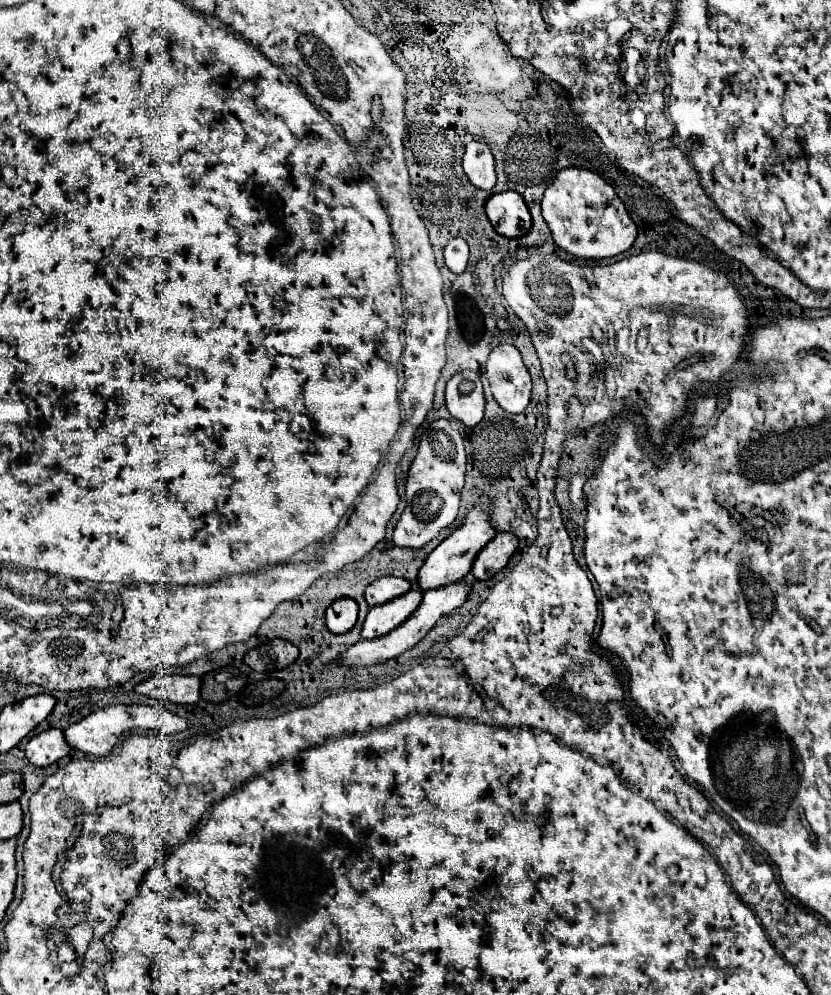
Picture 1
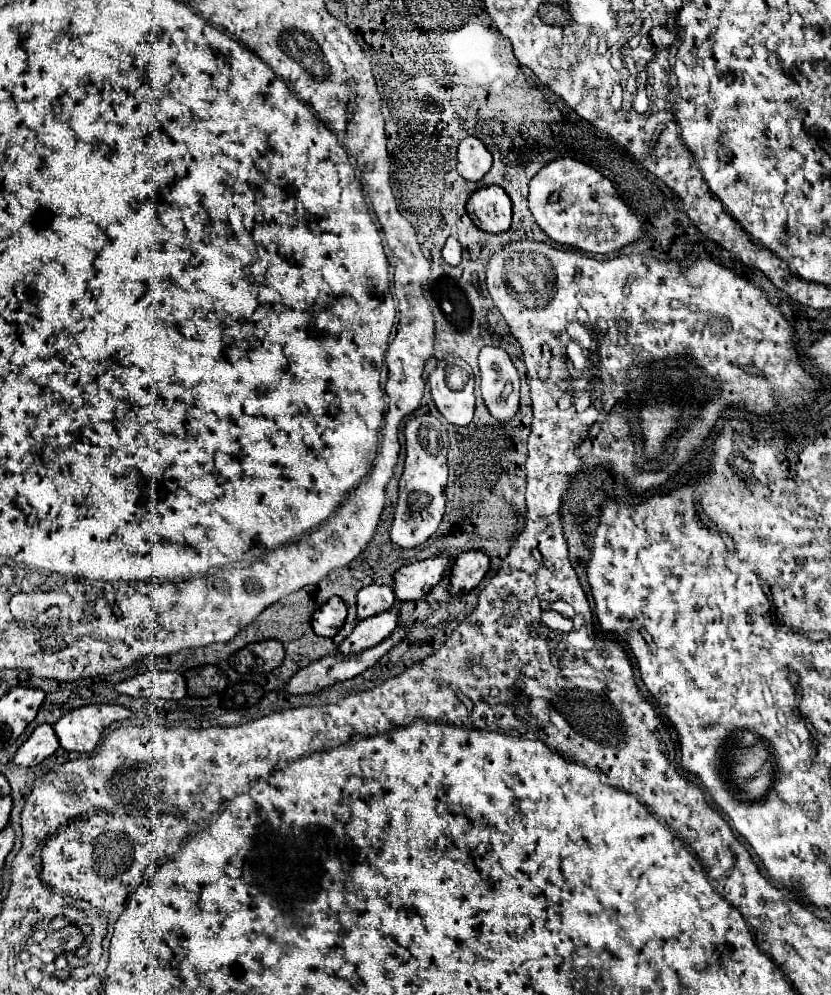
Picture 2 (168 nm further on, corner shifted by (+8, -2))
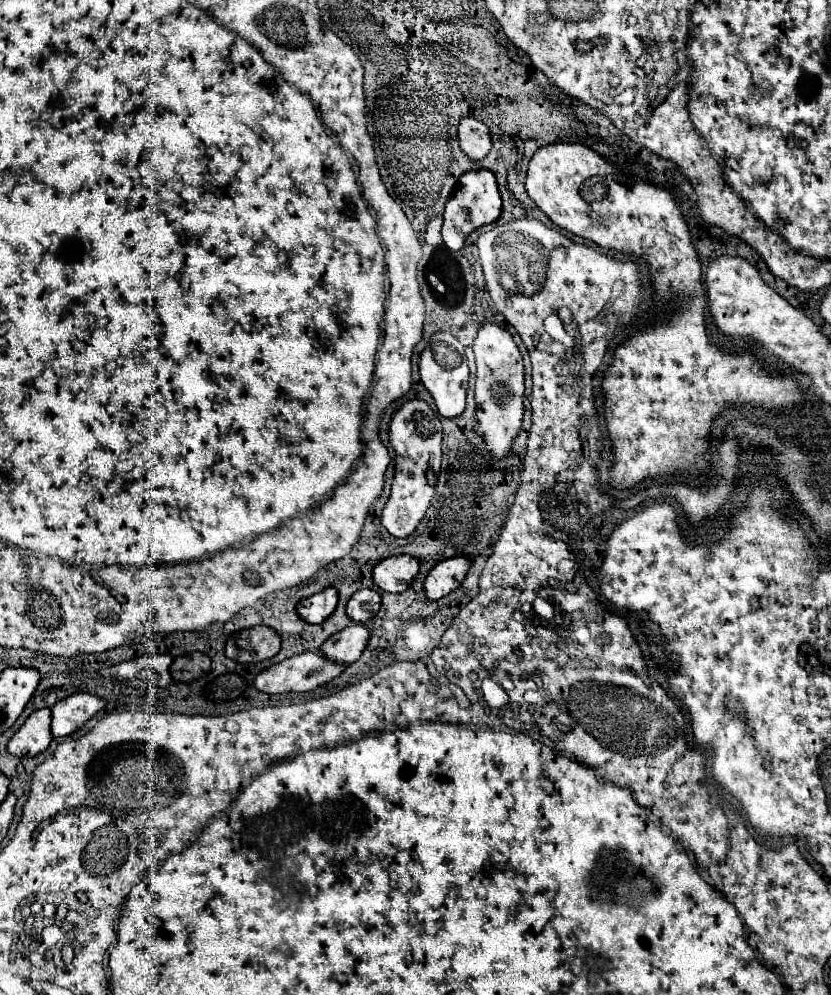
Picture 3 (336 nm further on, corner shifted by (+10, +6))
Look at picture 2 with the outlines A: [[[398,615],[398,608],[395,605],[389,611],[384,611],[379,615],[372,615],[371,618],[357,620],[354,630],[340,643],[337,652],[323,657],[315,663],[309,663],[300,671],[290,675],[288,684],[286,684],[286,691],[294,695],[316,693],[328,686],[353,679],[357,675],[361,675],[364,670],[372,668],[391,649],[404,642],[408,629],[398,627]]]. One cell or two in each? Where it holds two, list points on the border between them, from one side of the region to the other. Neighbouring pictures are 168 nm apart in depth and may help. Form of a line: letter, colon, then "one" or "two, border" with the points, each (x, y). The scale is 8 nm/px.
A: two, border (398, 627), (386, 638), (362, 651), (359, 650), (351, 653), (337, 652)

